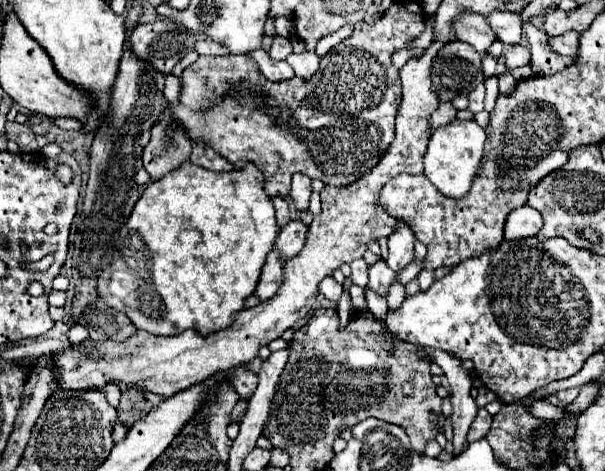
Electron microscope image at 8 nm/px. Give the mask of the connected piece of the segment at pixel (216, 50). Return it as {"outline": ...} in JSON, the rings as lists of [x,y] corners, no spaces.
{"outline":[[[210,39],[198,41],[195,45],[195,50],[199,55],[212,56],[227,56],[230,54],[229,50]]]}

